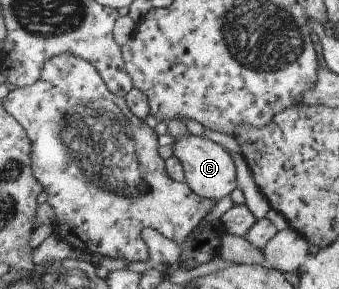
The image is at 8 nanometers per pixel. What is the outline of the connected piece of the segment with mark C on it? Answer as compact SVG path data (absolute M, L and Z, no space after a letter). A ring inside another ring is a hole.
M192 134L188 137L174 138L171 146L172 156L176 157L182 166L184 182L195 194L198 194L198 197L217 202L232 193L236 187L236 174L233 161L223 147L202 136Z

